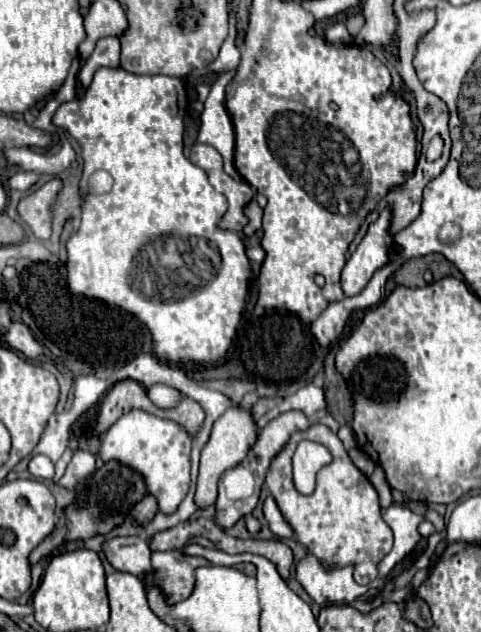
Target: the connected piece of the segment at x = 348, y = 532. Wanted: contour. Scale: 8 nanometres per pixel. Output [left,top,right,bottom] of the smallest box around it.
[266,424,392,584]

